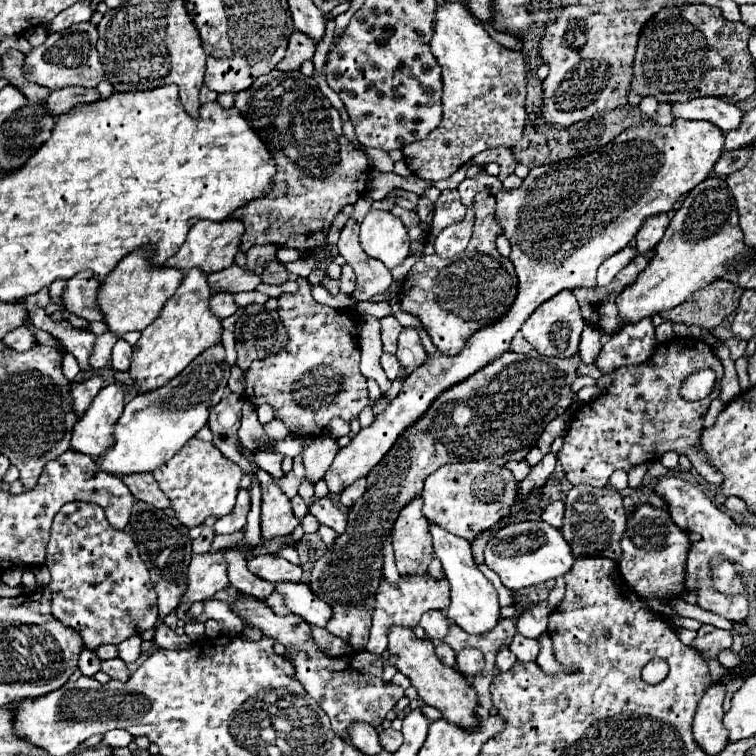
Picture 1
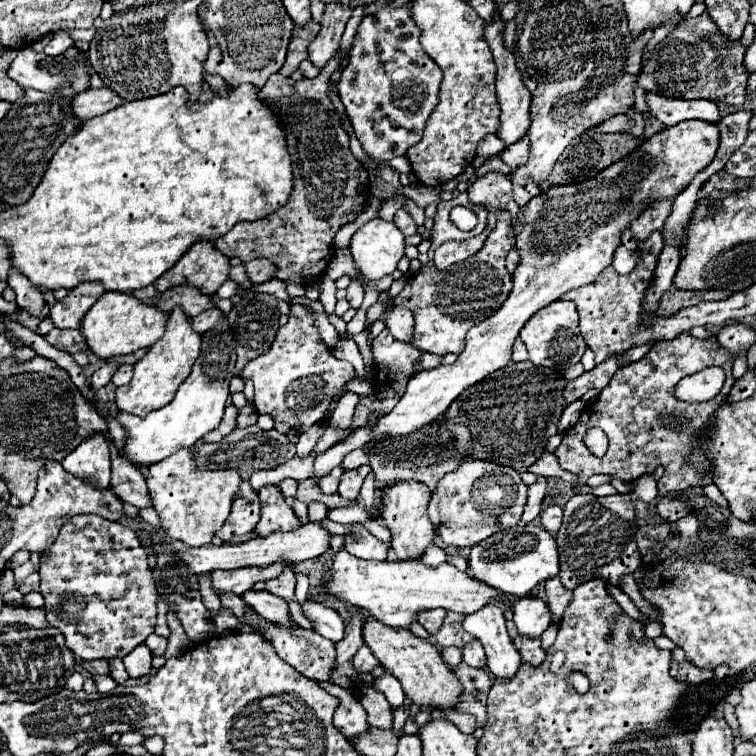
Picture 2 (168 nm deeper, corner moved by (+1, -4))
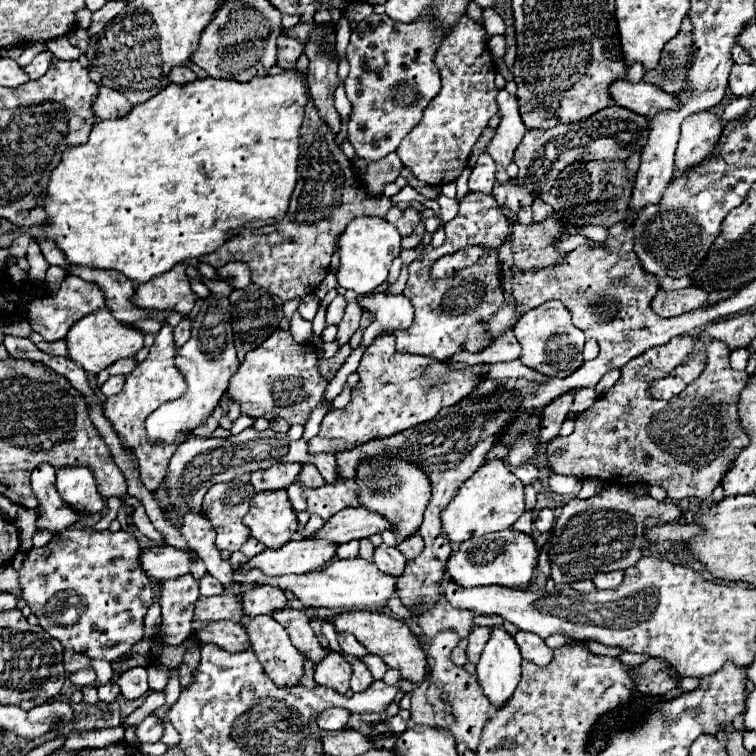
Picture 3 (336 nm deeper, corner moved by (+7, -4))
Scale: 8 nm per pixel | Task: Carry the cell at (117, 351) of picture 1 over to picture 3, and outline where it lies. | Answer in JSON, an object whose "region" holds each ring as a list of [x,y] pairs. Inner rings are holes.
{"region":[[[112,376],[112,378],[108,378],[104,384],[102,384],[102,394],[108,398],[108,396],[114,396],[114,394],[118,394],[120,390],[122,390],[122,386],[124,386],[124,376]]]}

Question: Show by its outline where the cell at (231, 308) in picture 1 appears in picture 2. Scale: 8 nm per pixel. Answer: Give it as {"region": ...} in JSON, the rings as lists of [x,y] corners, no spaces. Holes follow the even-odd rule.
{"region":[[[210,308],[210,310],[204,310],[202,314],[198,314],[196,318],[192,318],[192,328],[200,334],[204,334],[206,330],[214,328],[220,320],[222,320],[224,312],[220,312],[218,308]]]}

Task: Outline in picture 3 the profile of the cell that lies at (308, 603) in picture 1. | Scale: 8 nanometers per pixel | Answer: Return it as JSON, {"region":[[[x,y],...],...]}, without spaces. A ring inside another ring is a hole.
{"region":[[[338,634],[338,642],[340,642],[340,646],[342,646],[342,650],[346,652],[346,654],[350,654],[350,656],[356,656],[356,658],[364,658],[364,656],[368,656],[370,652],[352,636],[352,634]]]}

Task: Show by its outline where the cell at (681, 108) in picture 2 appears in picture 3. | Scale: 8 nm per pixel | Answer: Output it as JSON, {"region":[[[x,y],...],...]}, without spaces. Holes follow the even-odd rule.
{"region":[[[616,80],[610,86],[610,96],[618,106],[624,106],[636,114],[642,114],[646,118],[654,118],[656,112],[666,108],[676,108],[678,100],[660,88],[646,84],[646,82],[628,82],[628,80]]]}

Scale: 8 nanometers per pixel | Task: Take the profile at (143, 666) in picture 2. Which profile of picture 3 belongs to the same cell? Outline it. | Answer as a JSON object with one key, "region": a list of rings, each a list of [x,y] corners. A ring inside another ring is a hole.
{"region":[[[138,666],[134,670],[128,670],[128,672],[120,674],[118,686],[120,686],[120,694],[126,700],[136,700],[136,698],[144,696],[150,690],[148,680],[146,680],[146,668]]]}

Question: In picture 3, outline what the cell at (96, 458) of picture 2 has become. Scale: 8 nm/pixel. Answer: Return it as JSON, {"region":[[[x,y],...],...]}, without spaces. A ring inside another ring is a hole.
{"region":[[[68,466],[56,470],[56,490],[62,502],[86,516],[100,514],[104,510],[104,498],[98,494],[92,472],[84,466]]]}

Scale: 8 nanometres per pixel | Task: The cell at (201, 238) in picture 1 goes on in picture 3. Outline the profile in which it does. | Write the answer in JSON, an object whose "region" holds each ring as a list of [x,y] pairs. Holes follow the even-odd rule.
{"region":[[[176,264],[168,274],[160,274],[148,284],[138,286],[132,304],[142,310],[174,310],[188,318],[196,304],[196,294],[190,288],[186,266]]]}

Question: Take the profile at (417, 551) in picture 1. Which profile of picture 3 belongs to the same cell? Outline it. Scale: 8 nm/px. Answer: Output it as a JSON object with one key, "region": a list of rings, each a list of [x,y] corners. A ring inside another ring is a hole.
{"region":[[[380,454],[380,458],[360,460],[356,470],[356,484],[358,484],[358,498],[362,506],[368,510],[380,512],[394,524],[394,536],[400,540],[418,532],[422,514],[426,510],[430,498],[430,482],[424,470],[412,466],[412,462],[404,462],[402,458],[392,458],[392,454]]]}

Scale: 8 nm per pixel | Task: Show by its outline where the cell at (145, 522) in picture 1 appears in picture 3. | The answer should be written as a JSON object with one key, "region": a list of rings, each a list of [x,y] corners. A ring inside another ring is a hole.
{"region":[[[230,620],[230,622],[222,622],[222,624],[208,624],[206,630],[198,630],[194,634],[198,636],[198,640],[202,644],[212,642],[228,652],[240,652],[240,650],[250,648],[248,634],[246,634],[244,626],[240,626],[240,622]]]}

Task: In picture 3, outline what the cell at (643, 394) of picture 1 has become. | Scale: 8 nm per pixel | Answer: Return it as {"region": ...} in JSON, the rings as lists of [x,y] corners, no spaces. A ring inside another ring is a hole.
{"region":[[[676,336],[664,346],[656,346],[642,356],[628,362],[620,372],[620,380],[614,388],[596,400],[586,412],[576,418],[576,428],[568,438],[556,438],[548,444],[546,456],[548,464],[556,474],[574,476],[574,478],[598,478],[602,482],[646,482],[648,486],[662,486],[668,492],[670,500],[682,498],[708,498],[714,488],[720,484],[724,474],[732,468],[736,454],[748,446],[748,436],[738,420],[738,398],[748,382],[746,372],[734,372],[730,368],[730,350],[724,342],[708,344],[708,362],[706,370],[696,378],[680,396],[672,400],[654,400],[650,396],[650,382],[668,374],[678,364],[682,364],[696,348],[694,336]]]}

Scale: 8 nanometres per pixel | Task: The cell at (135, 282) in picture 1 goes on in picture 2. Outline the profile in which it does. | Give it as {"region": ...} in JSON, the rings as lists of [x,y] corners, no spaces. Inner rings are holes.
{"region":[[[106,292],[94,306],[86,312],[82,320],[82,336],[86,338],[90,350],[106,360],[108,356],[118,356],[118,354],[132,354],[138,348],[152,346],[158,338],[164,334],[164,326],[168,322],[168,312],[160,310],[154,304],[144,304],[132,294],[126,292]]]}

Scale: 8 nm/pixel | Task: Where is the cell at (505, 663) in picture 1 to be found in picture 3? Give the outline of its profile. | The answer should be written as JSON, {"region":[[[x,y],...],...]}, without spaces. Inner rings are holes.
{"region":[[[494,626],[482,658],[476,664],[476,676],[484,696],[496,708],[504,706],[508,698],[512,698],[520,682],[520,662],[522,656],[514,638],[506,630]]]}

